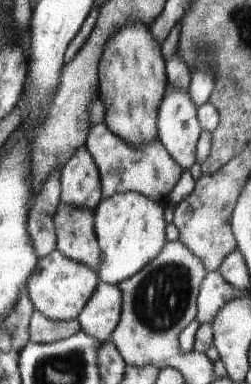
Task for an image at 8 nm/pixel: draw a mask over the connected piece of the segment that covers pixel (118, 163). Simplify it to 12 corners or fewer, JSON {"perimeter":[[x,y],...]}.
{"perimeter":[[106,125],[85,146],[102,198],[136,192],[166,206],[182,171],[160,141],[126,145]]}

